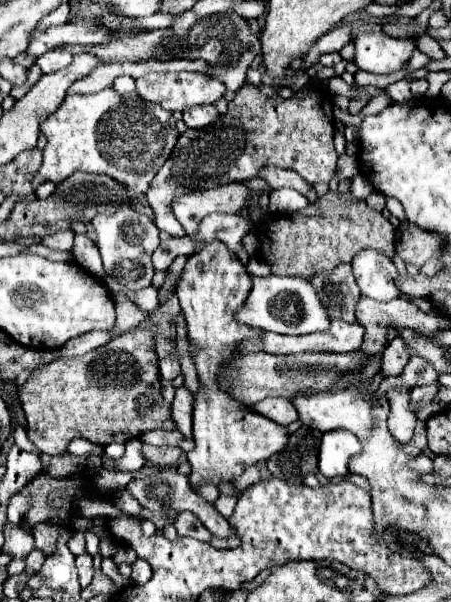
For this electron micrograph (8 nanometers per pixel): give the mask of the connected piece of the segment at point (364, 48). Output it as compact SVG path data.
M358 31L352 39L356 41L354 63L358 69L380 75L390 75L406 67L416 49L412 39L394 39L384 33Z

